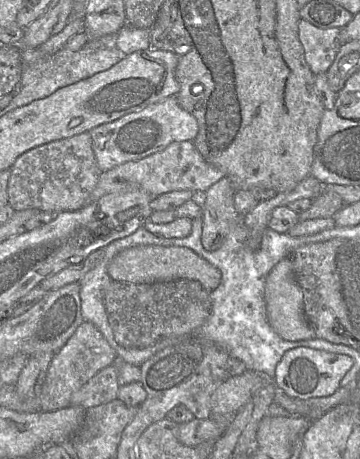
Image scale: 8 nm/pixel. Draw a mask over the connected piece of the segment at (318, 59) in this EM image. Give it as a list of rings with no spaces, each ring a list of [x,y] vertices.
[[[304,19],[298,23],[298,36],[305,60],[314,75],[326,73],[341,47],[340,28],[321,29]]]

